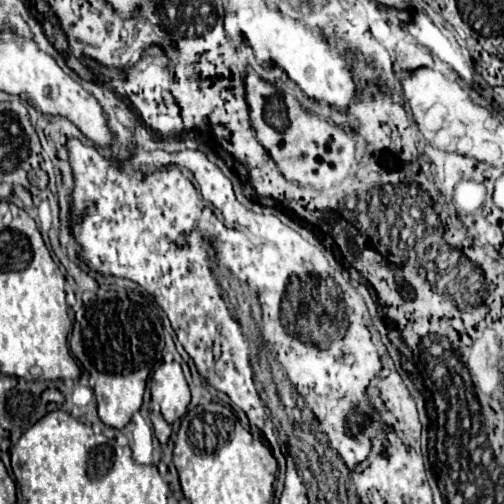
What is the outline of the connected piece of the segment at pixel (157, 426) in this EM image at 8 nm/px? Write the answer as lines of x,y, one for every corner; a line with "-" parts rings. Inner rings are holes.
152,412
150,414
150,420
153,425
154,434
158,441
162,445
167,444
172,434
171,426
164,420
160,412

